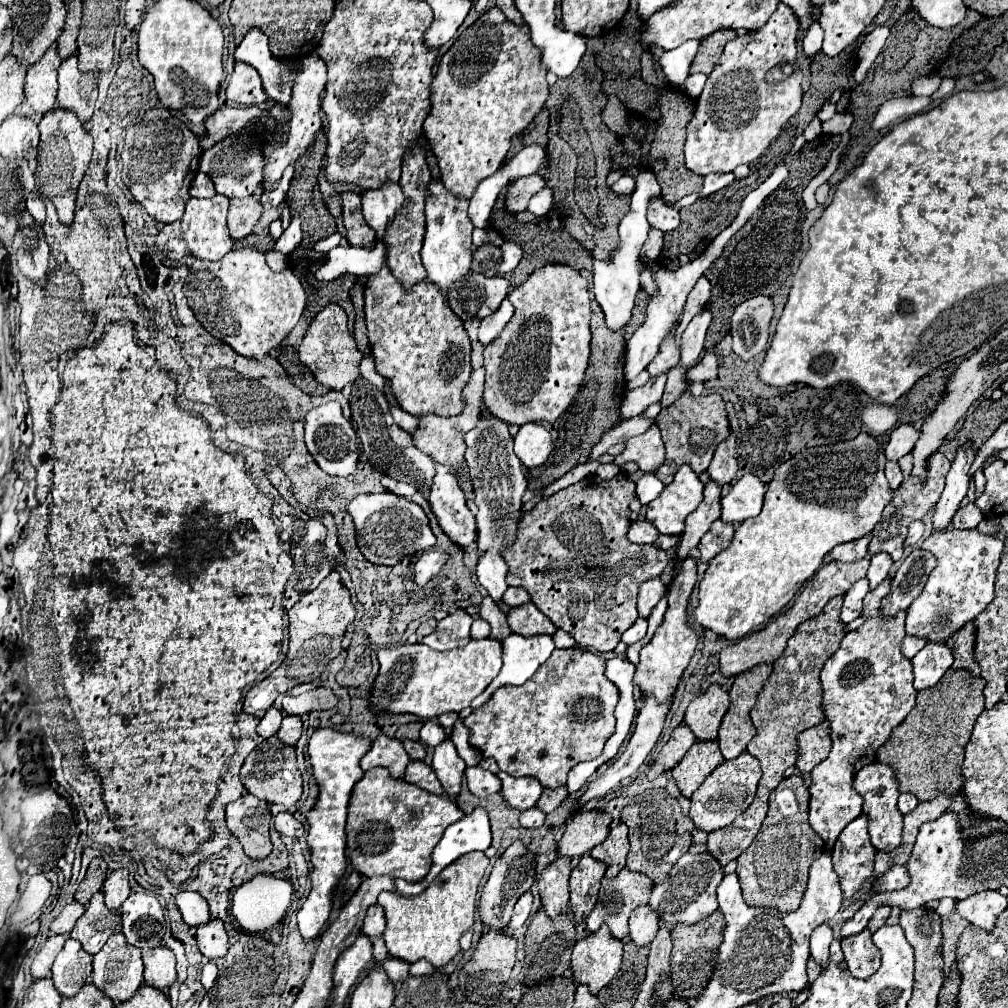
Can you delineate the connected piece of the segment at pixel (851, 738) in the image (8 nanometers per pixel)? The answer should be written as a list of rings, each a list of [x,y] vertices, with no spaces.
[[[898,612],[898,616],[890,616],[890,620],[882,620],[882,616],[868,618],[860,628],[848,632],[840,644],[840,648],[830,656],[820,672],[822,680],[822,708],[832,726],[832,752],[826,760],[822,760],[812,772],[810,784],[810,824],[826,842],[830,850],[838,838],[838,834],[862,814],[862,796],[852,788],[852,780],[860,768],[876,760],[876,750],[888,738],[892,728],[902,722],[916,702],[916,688],[912,686],[912,664],[902,656],[900,644],[904,638],[904,620],[906,612]]]

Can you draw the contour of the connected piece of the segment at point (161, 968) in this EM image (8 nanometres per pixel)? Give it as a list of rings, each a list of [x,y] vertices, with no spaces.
[[[158,946],[142,954],[144,960],[144,980],[148,986],[158,990],[168,990],[176,982],[176,958],[174,952]]]

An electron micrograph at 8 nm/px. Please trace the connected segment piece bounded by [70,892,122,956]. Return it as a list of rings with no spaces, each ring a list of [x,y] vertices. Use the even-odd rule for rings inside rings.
[[[96,892],[86,906],[84,916],[76,922],[76,928],[70,932],[70,938],[78,940],[88,954],[96,954],[102,950],[106,940],[122,930],[120,912],[110,910],[104,904],[104,894]]]

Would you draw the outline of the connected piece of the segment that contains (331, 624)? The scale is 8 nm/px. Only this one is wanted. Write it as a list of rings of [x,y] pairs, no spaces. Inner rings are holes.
[[[332,570],[312,592],[304,594],[288,612],[290,616],[290,650],[284,662],[262,682],[254,684],[244,696],[244,712],[262,718],[266,710],[274,704],[278,694],[292,690],[296,684],[312,682],[318,678],[326,664],[340,654],[340,644],[346,634],[346,628],[356,618],[356,608],[350,598],[350,590],[342,584],[340,572]]]

